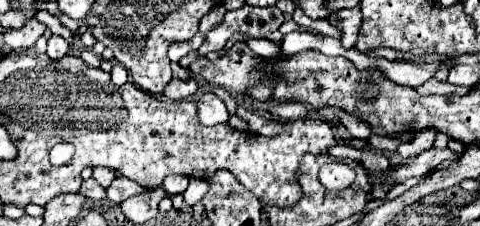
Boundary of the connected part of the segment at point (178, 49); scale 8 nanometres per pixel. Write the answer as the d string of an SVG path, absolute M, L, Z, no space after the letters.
M196 33L196 37L192 37L190 41L172 43L172 45L168 47L168 57L170 57L170 61L178 63L184 55L188 55L190 51L196 51L202 43L204 43L204 35L202 35L202 33Z

